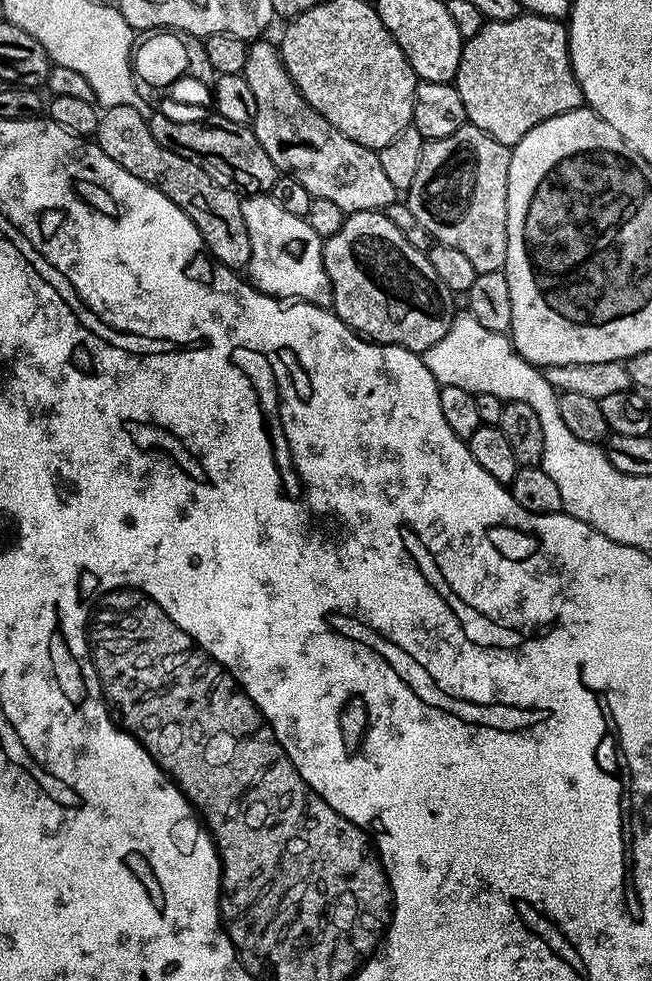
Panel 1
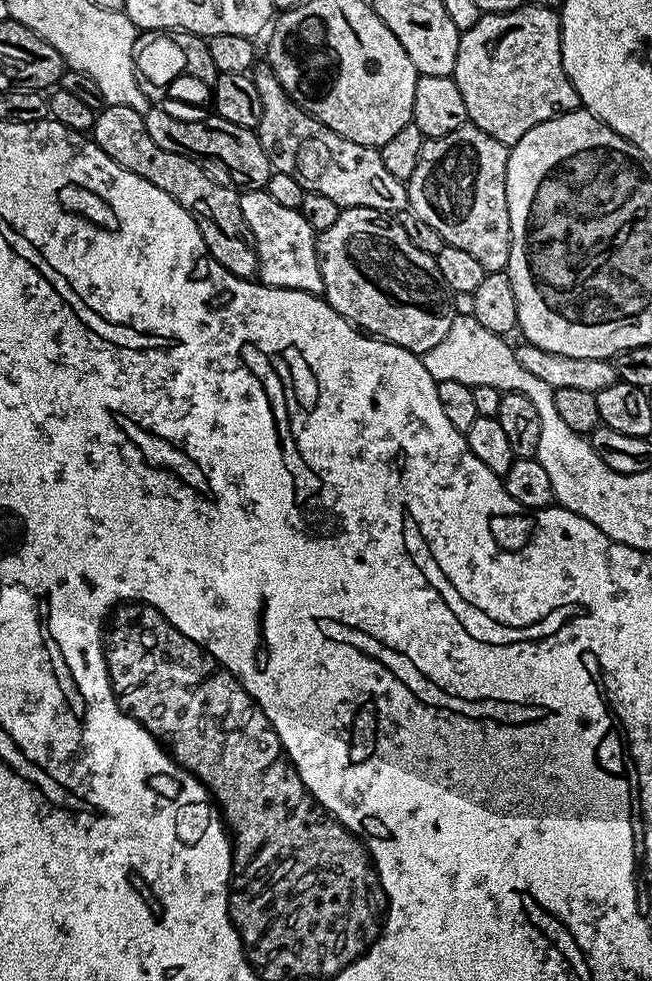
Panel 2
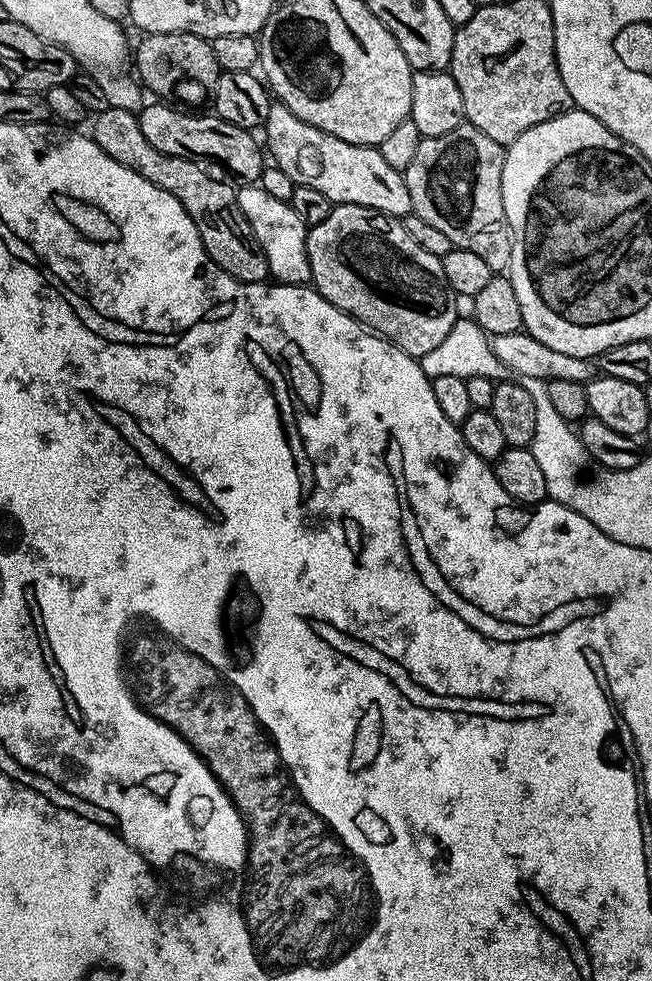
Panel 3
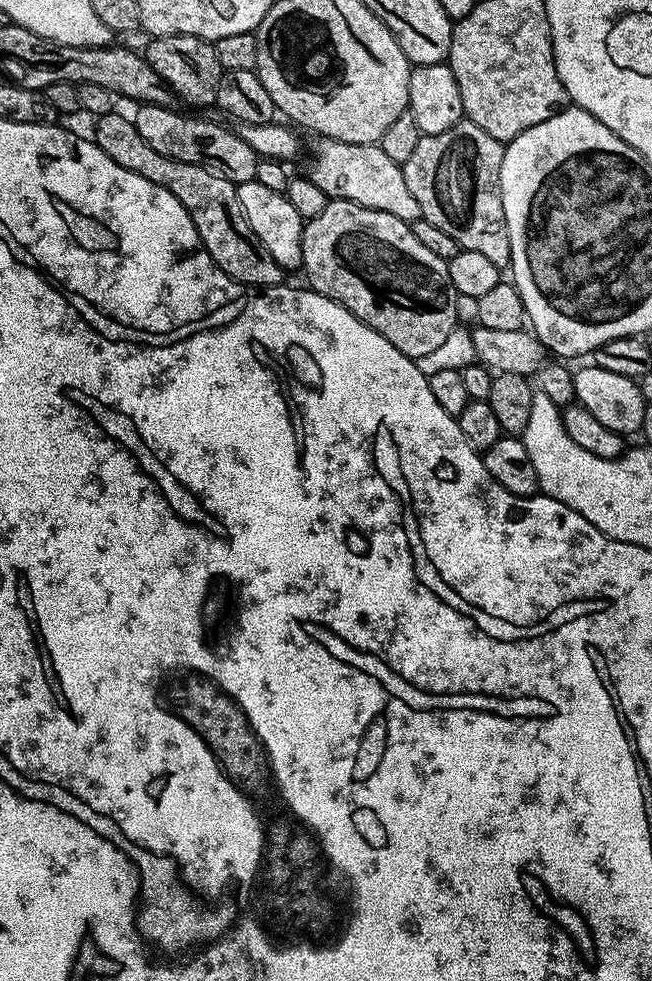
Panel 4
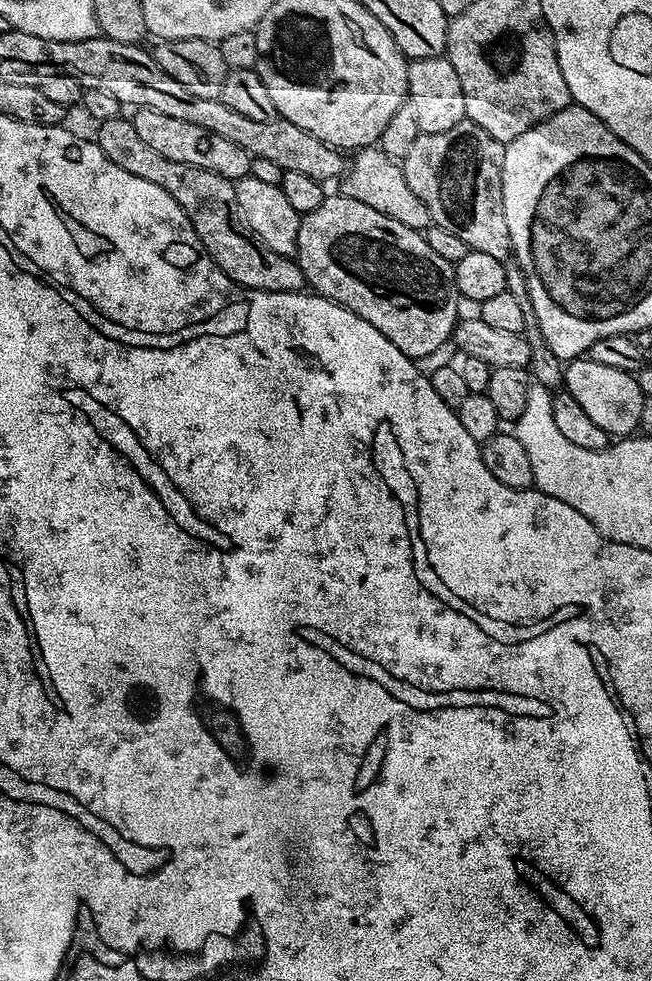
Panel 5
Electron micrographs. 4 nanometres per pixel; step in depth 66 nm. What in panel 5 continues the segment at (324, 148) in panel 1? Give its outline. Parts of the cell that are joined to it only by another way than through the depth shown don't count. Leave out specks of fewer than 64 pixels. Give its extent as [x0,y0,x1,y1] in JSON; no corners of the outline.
[342,147,432,230]

